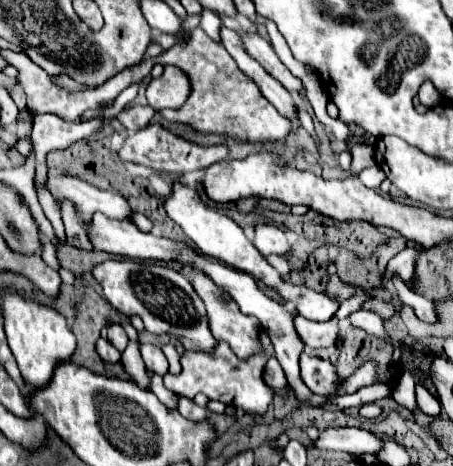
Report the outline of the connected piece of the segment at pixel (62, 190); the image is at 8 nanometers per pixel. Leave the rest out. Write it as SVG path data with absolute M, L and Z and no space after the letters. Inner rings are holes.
M48 174L48 188L56 196L56 200L70 198L80 218L86 218L86 214L94 212L102 212L108 218L118 218L118 220L128 220L130 216L130 206L122 198L122 194L96 188L78 176L56 178Z

